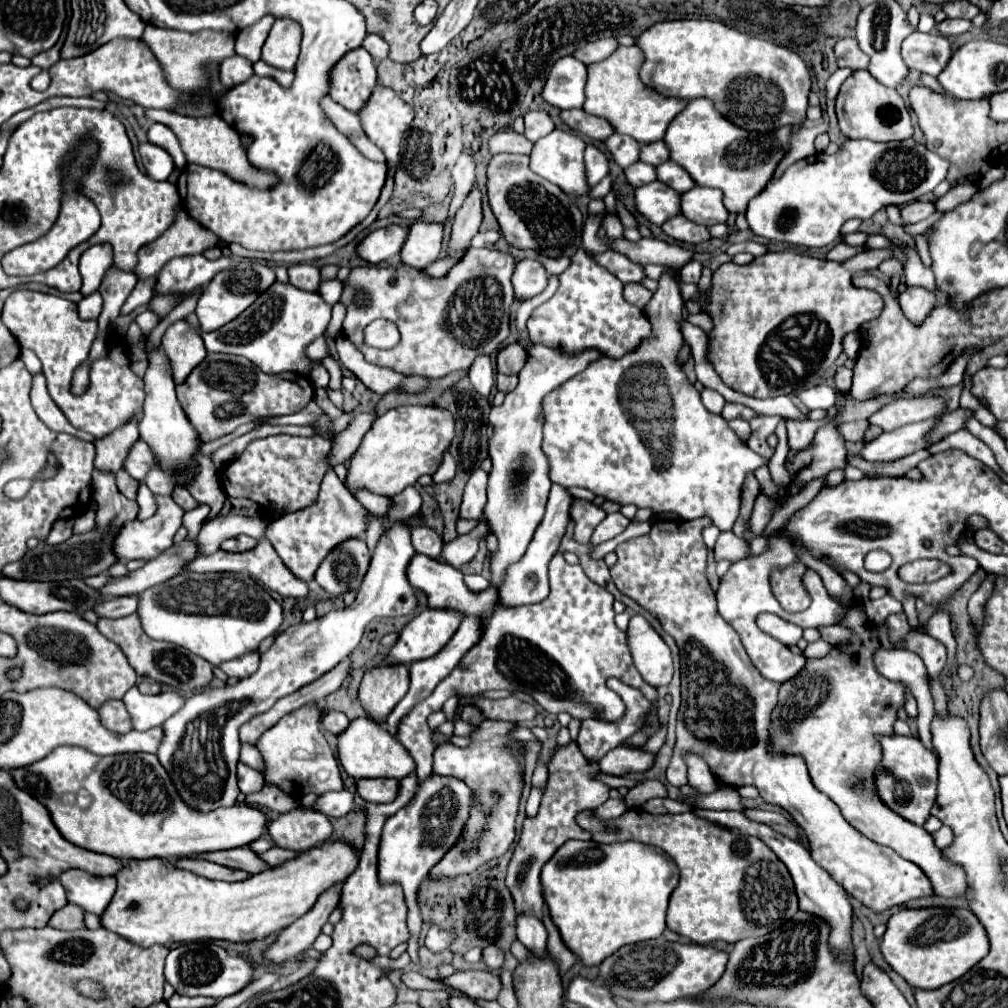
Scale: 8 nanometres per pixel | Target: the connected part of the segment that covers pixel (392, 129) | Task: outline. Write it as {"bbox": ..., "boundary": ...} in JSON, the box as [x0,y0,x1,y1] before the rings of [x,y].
{"bbox":[359,88,413,176],"boundary":[[[383,88],[371,94],[369,102],[359,112],[359,118],[369,140],[383,150],[391,176],[399,160],[401,138],[413,122],[413,108],[393,90]]]}

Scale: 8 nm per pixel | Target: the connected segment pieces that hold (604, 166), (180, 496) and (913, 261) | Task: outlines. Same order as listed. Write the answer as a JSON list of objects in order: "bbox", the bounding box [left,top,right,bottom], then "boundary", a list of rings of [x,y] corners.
[{"bbox":[585,144,609,186],"boundary":[[[589,144],[585,150],[585,164],[587,164],[587,180],[591,186],[595,186],[603,176],[609,172],[609,158],[605,152],[601,152],[597,146]]]},{"bbox":[171,486,199,510],"boundary":[[[175,486],[175,490],[173,490],[171,496],[173,496],[173,500],[175,500],[183,510],[197,508],[197,504],[199,504],[199,502],[197,502],[197,500],[195,500],[195,498],[185,490],[185,488],[177,488],[177,486]]]},{"bbox":[891,238,936,291],"boundary":[[[893,238],[891,241],[894,244],[899,244],[904,247],[907,256],[907,260],[904,265],[906,285],[921,286],[928,290],[934,291],[936,289],[936,282],[932,268],[924,266],[917,252],[905,241],[898,238]]]}]

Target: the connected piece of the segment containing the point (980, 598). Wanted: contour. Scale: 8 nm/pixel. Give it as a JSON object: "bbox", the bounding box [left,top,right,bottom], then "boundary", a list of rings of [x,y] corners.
{"bbox":[969,576,993,628],"boundary":[[[987,576],[987,580],[979,586],[979,590],[971,596],[969,600],[969,616],[971,620],[977,624],[977,628],[981,626],[981,620],[983,620],[983,606],[985,606],[985,600],[991,596],[991,586],[993,586],[993,576]]]}

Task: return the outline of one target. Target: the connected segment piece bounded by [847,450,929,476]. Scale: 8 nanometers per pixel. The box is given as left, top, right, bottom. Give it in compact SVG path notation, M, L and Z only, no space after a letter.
M921 450L921 452L915 452L907 458L900 458L895 462L881 462L881 464L869 464L869 462L863 462L863 460L849 460L847 458L847 464L853 464L857 466L861 472L869 474L869 472L875 472L877 476L905 476L905 472L909 472L911 468L915 468L921 460L925 460L929 456L927 450Z

